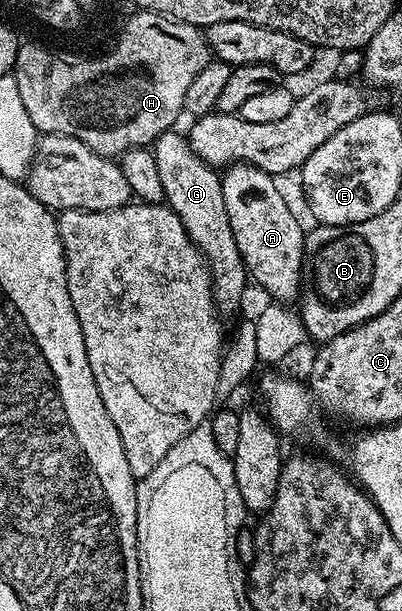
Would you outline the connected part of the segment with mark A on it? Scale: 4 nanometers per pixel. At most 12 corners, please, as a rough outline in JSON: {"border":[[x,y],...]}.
{"border":[[222,175],[250,281],[279,304],[305,286],[303,226],[276,179]]}

